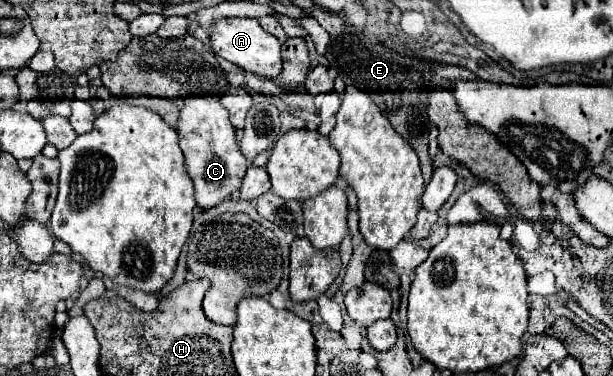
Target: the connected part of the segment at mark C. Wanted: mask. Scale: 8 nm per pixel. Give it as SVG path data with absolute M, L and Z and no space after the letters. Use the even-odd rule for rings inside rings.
M187 97L185 107L179 115L179 141L185 153L187 171L195 185L197 205L201 209L211 209L219 205L223 199L231 197L241 187L241 179L249 167L247 159L239 151L235 139L235 127L229 121L225 107L219 99L213 97Z

